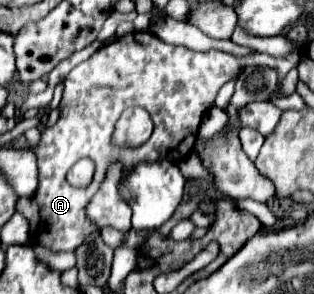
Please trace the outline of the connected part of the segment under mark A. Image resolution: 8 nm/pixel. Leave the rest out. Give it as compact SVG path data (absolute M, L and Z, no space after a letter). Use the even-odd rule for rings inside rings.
M138 31L110 43L110 55L108 47L98 49L90 59L80 63L78 69L66 75L60 117L56 125L42 131L38 145L32 147L38 163L38 189L32 197L20 197L16 203L16 211L28 219L31 244L50 251L76 251L88 237L100 233L100 227L86 215L86 207L112 163L118 161L122 171L128 171L134 163L154 163L158 159L178 163L194 149L204 113L214 107L224 83L236 79L246 65L268 65L280 73L276 89L279 91L284 75L298 65L298 59L298 53L288 53L286 57L266 53L236 57L224 51L190 51L186 47L168 45L152 33ZM112 45L116 49L112 49ZM136 105L150 113L154 133L140 149L120 151L110 141L114 125L124 109ZM82 157L90 157L96 163L96 173L90 187L76 189L68 185L66 173Z

